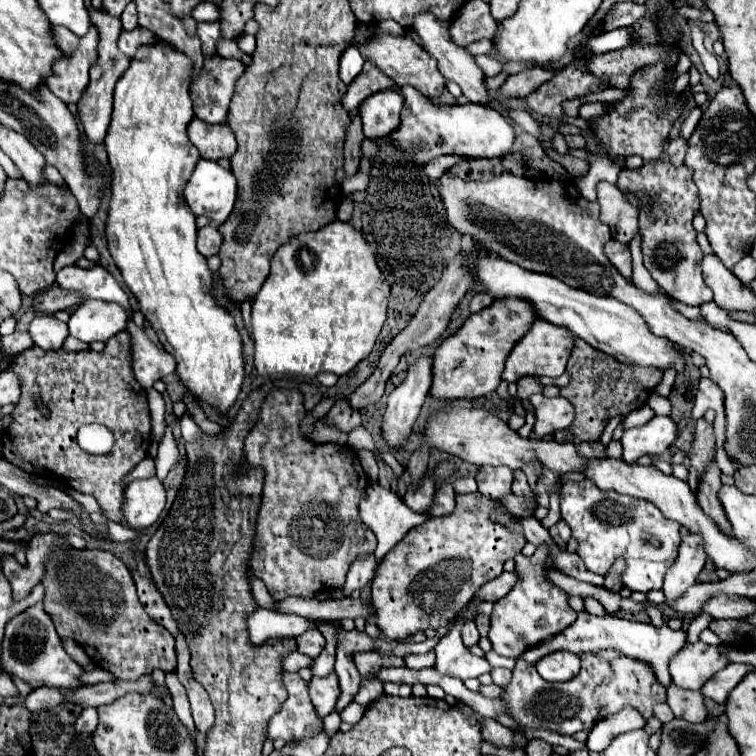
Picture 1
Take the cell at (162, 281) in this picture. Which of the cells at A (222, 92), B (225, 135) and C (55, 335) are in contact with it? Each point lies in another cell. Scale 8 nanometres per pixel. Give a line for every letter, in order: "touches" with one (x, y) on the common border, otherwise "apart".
A: touches (191, 98)
B: touches (190, 139)
C: apart

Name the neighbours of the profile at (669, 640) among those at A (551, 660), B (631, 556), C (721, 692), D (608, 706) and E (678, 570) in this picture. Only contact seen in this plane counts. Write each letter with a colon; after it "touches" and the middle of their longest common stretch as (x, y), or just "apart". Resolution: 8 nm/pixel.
A: touches (555, 652)
B: apart
C: apart
D: touches (630, 658)
E: apart

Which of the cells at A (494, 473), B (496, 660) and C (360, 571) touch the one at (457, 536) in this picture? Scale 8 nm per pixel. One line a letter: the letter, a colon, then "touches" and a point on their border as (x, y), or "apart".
A: touches (487, 496)
B: apart
C: touches (374, 572)

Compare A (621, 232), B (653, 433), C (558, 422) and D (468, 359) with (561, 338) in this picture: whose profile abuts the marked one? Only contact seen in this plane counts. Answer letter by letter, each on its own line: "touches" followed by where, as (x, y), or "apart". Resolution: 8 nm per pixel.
A: apart
B: apart
C: apart
D: touches (514, 345)

